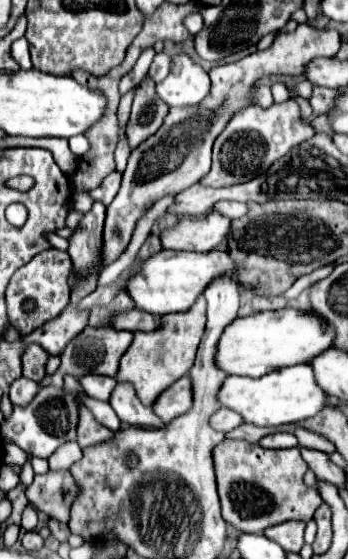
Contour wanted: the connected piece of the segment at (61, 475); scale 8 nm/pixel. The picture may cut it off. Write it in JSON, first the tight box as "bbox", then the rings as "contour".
{"bbox":[27,471,77,523],"contour":[[[47,471],[45,475],[35,475],[33,483],[27,487],[29,503],[37,511],[63,523],[69,521],[69,509],[75,497],[77,485],[69,471]]]}

